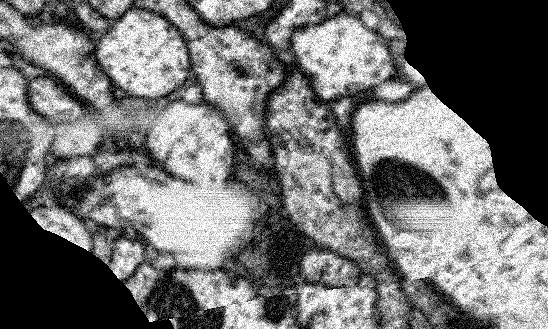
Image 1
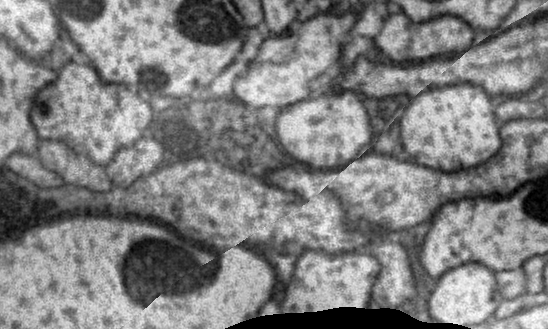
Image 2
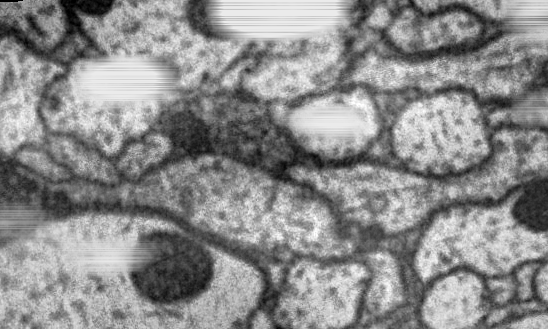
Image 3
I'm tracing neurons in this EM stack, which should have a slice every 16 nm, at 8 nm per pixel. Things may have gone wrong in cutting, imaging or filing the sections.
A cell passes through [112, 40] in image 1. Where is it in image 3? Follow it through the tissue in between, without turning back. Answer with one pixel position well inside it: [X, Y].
[443, 134]

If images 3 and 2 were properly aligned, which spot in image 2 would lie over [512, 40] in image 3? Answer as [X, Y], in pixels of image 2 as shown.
[521, 33]

